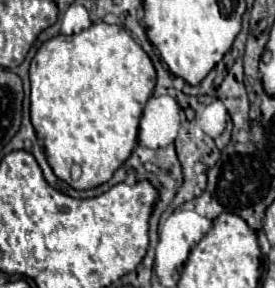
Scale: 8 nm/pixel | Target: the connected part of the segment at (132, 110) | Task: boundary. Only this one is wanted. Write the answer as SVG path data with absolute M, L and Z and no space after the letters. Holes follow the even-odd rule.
M98 21L78 35L56 35L42 43L30 65L30 83L30 119L36 137L44 143L46 159L54 175L74 189L92 189L110 181L114 171L138 145L138 121L146 101L154 91L156 71L146 51L130 37L126 29ZM72 163L82 167L82 177L78 181L70 179Z

